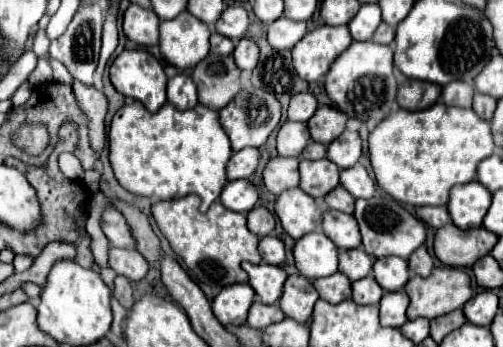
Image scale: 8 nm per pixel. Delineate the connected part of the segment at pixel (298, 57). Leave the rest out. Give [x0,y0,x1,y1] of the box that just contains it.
[293,26,353,82]

